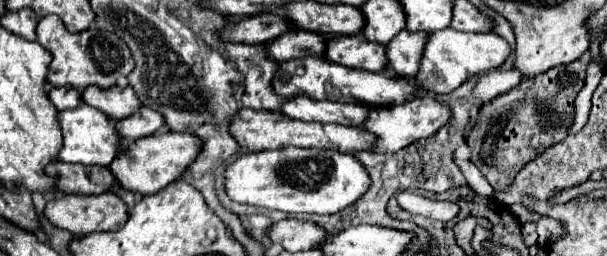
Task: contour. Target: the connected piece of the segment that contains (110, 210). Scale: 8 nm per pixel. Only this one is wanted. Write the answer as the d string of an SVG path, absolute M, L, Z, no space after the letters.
M113 191L101 195L51 195L45 205L45 217L55 225L61 227L77 237L85 237L93 231L115 231L129 219L129 209L121 197Z

